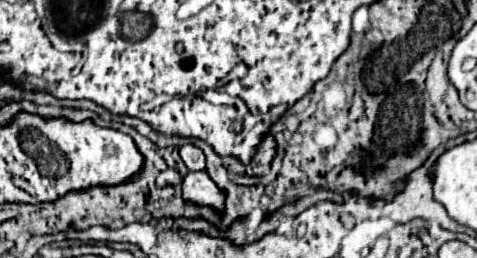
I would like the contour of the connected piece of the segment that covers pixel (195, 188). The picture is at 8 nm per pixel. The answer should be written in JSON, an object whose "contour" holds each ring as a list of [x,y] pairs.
{"contour":[[[203,171],[189,172],[181,184],[185,201],[193,201],[197,205],[209,205],[215,209],[223,209],[223,191],[209,179]]]}

